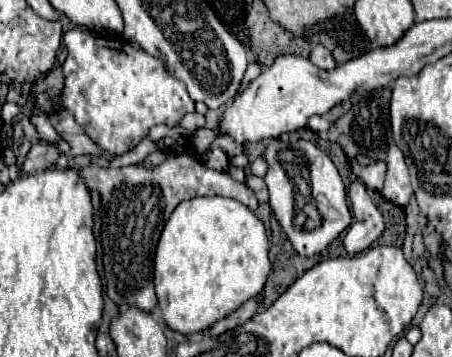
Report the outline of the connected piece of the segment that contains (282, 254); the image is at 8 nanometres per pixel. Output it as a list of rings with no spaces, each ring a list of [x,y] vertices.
[[[276,230],[272,234],[270,262],[272,272],[262,292],[262,306],[272,306],[278,300],[278,296],[282,296],[290,288],[290,284],[294,284],[296,278],[300,278],[308,268],[312,268],[318,262],[318,256],[298,256],[298,252],[290,246],[286,234],[282,230]]]

